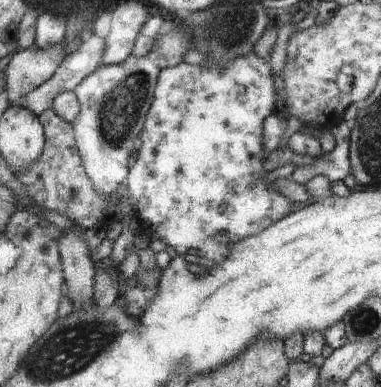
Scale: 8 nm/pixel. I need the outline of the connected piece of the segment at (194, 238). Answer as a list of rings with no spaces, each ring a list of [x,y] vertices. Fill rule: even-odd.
[[[255,52],[233,58],[230,62],[219,66],[192,66],[188,63],[180,63],[173,67],[165,68],[157,78],[155,89],[153,90],[153,99],[146,118],[144,119],[143,129],[138,133],[140,139],[140,148],[134,153],[133,161],[129,167],[129,173],[125,183],[127,184],[129,198],[137,211],[139,220],[146,220],[148,228],[151,230],[153,239],[161,238],[168,246],[172,246],[177,254],[184,257],[189,252],[200,252],[204,242],[212,242],[216,234],[224,234],[228,238],[229,245],[240,242],[246,237],[258,234],[261,230],[267,229],[275,222],[288,216],[294,210],[294,201],[290,201],[288,195],[280,192],[275,187],[275,181],[270,181],[268,170],[264,168],[263,162],[268,157],[264,152],[263,122],[267,116],[279,113],[276,107],[276,94],[279,90],[279,82],[276,75],[272,72],[269,61],[258,57]]]

